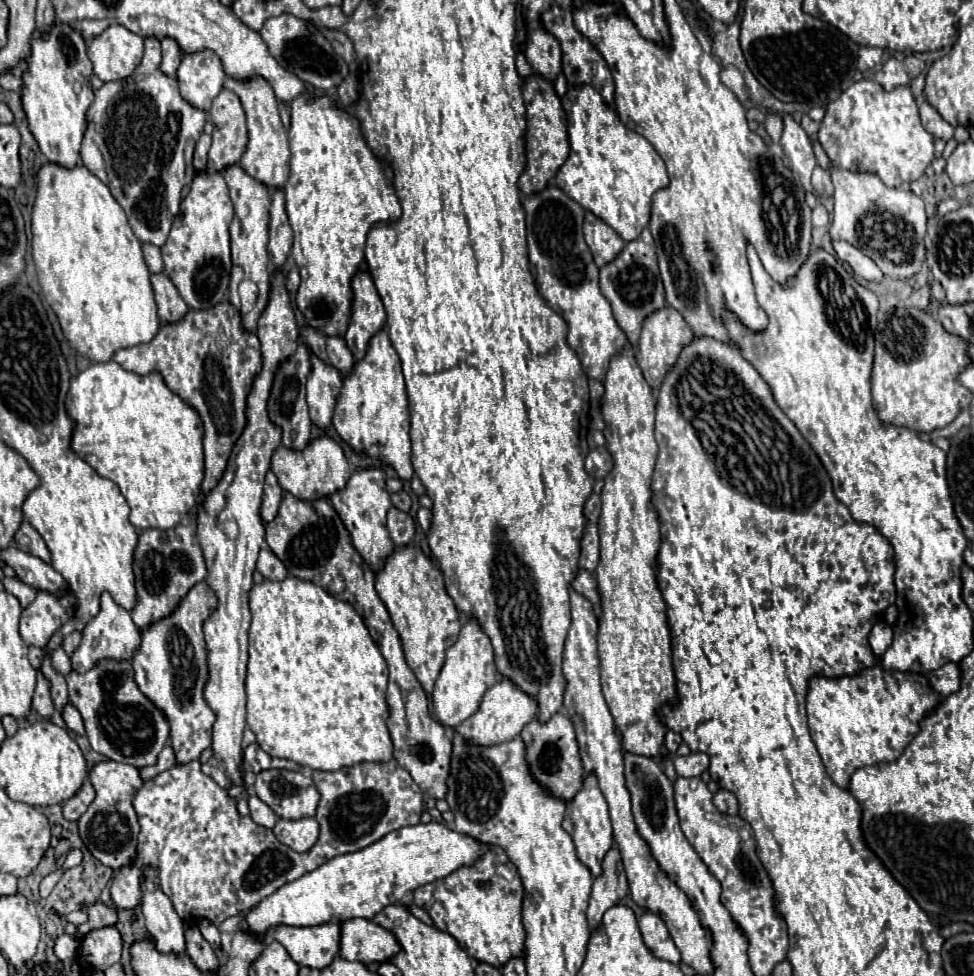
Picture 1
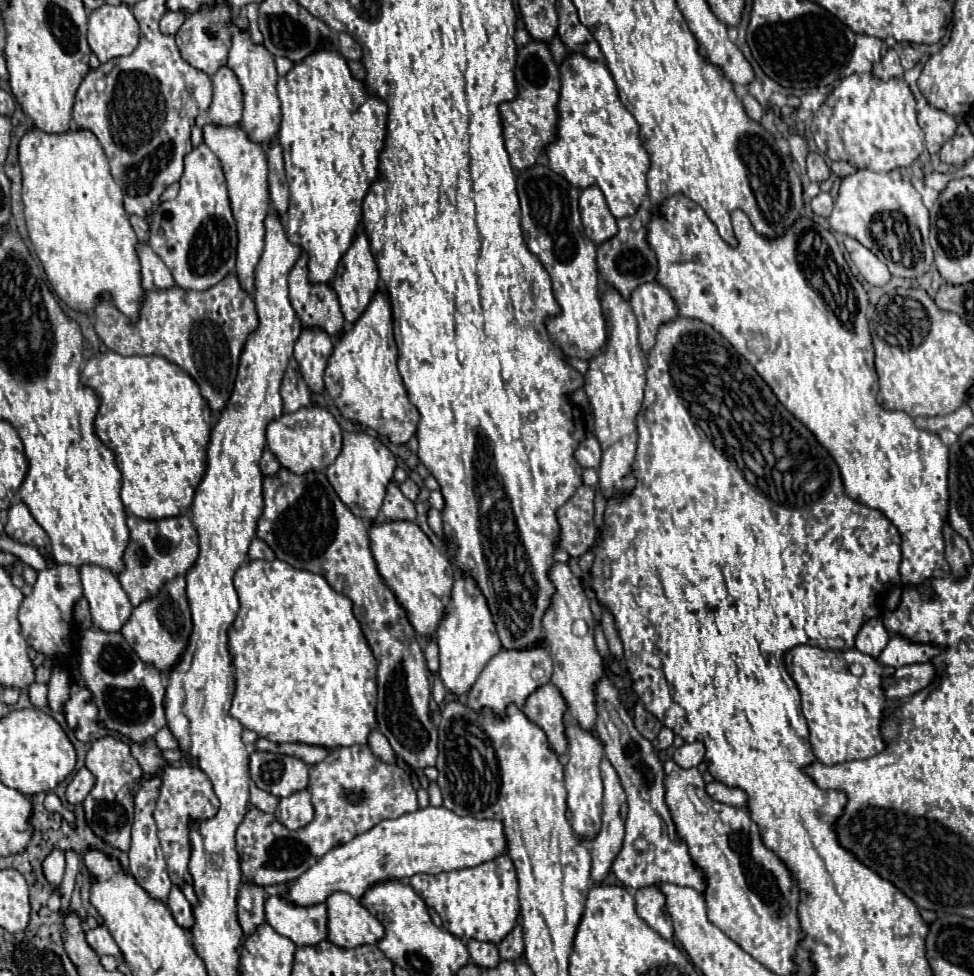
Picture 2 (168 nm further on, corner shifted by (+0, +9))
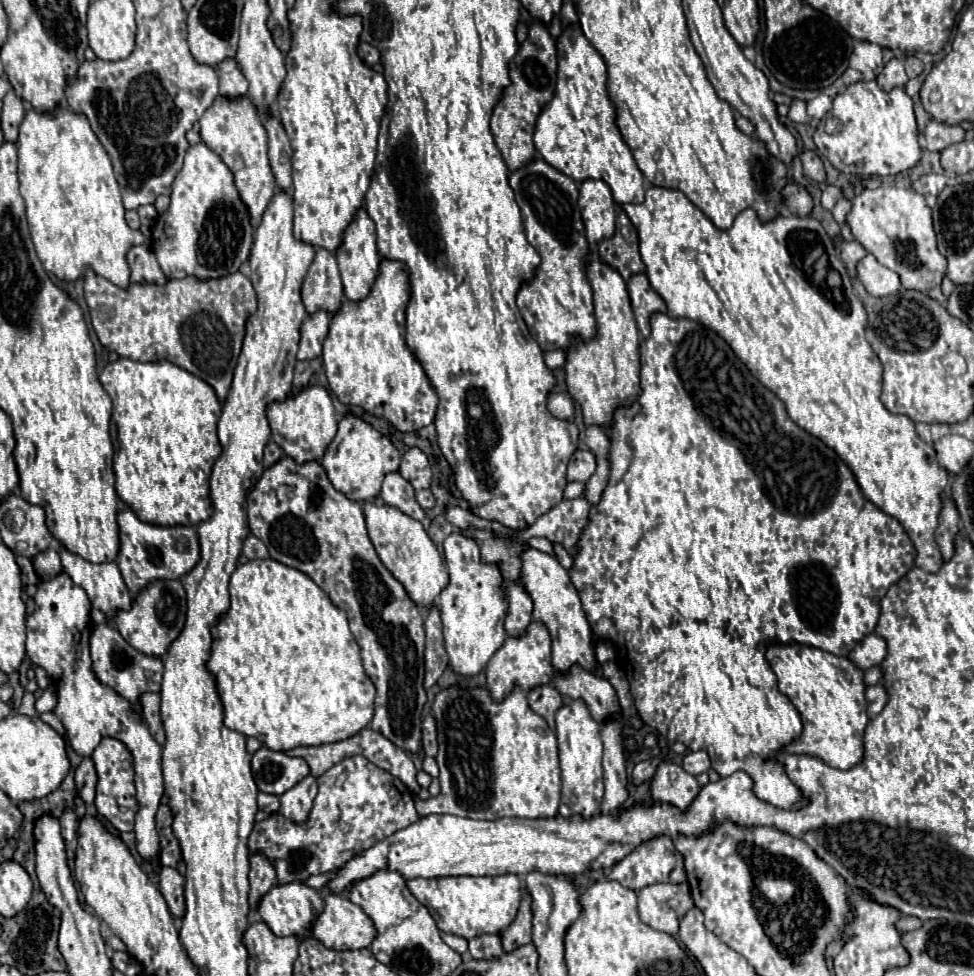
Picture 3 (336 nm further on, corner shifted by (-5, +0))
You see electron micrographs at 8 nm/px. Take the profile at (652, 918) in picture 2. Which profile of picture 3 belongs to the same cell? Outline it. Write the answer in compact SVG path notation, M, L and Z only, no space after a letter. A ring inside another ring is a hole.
M652 884L638 892L640 920L670 936L678 934L678 922L692 904L688 884Z

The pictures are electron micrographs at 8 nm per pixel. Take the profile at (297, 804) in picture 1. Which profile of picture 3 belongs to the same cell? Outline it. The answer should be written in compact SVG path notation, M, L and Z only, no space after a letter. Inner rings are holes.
M262 746L252 756L252 774L260 792L282 796L310 774L304 758L290 758Z

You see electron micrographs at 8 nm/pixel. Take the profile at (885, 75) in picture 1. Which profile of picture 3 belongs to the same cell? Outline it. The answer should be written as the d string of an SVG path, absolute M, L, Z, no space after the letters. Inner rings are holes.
M892 58L884 66L884 70L878 74L878 86L886 92L896 88L896 86L904 86L906 82L908 82L908 76L904 72L904 62L898 60L898 58Z

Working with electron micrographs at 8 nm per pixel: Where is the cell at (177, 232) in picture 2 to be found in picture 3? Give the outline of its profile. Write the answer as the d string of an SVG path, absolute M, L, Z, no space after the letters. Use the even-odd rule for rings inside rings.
M204 142L188 148L184 166L172 184L172 202L170 208L158 216L152 226L152 248L156 252L158 264L166 278L182 280L194 276L198 280L224 278L238 272L240 264L250 256L252 248L252 226L244 202L238 196L238 190L232 180L232 172L224 166L218 154L214 154Z

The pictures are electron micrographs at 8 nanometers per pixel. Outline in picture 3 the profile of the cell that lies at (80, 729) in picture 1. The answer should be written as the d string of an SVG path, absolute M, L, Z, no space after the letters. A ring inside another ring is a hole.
M50 686L44 690L44 694L36 700L36 710L38 712L52 712L58 704L58 696L56 696L56 688Z

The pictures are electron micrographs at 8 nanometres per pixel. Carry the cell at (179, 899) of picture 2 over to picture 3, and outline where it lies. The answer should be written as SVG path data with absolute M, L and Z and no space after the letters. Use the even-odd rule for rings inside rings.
M162 868L160 870L160 892L168 902L168 908L172 916L182 918L186 912L184 904L184 878L174 868Z

